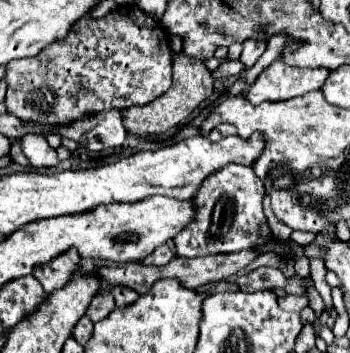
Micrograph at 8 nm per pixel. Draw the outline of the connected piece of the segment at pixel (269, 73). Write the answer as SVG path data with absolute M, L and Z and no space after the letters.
M275 59L267 69L263 69L255 83L243 91L243 95L253 105L263 101L285 101L321 89L327 75L329 71L323 67L301 69L287 65L283 59Z

